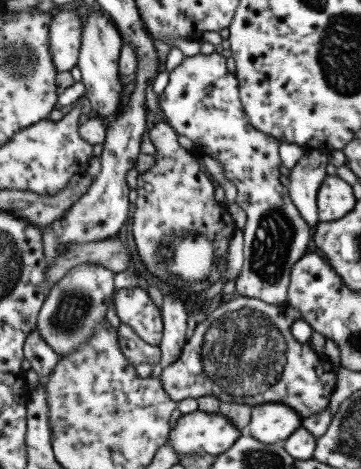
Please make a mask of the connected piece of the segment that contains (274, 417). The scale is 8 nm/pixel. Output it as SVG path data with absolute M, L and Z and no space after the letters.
M266 403L251 408L248 434L266 444L285 441L302 427L302 418L296 410L280 403Z

